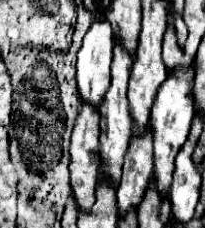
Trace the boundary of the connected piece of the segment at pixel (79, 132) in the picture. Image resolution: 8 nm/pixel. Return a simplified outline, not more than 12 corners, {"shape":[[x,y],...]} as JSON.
{"shape":[[80,107],[70,185],[80,211],[94,205],[98,111]]}

